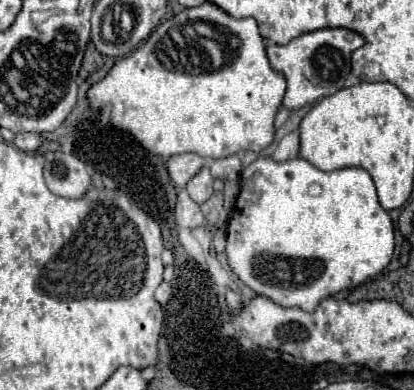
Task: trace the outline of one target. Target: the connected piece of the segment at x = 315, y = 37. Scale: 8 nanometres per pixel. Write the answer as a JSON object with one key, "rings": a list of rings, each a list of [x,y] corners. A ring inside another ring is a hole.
{"rings":[[[325,28],[301,34],[285,46],[267,44],[267,56],[275,70],[287,78],[287,92],[283,106],[287,110],[303,108],[325,96],[331,96],[343,88],[345,78],[351,72],[351,54],[365,44],[365,38],[349,28]]]}

